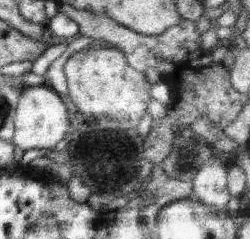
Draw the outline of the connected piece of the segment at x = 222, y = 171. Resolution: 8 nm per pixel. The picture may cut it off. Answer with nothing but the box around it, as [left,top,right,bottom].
[191,157,231,209]

